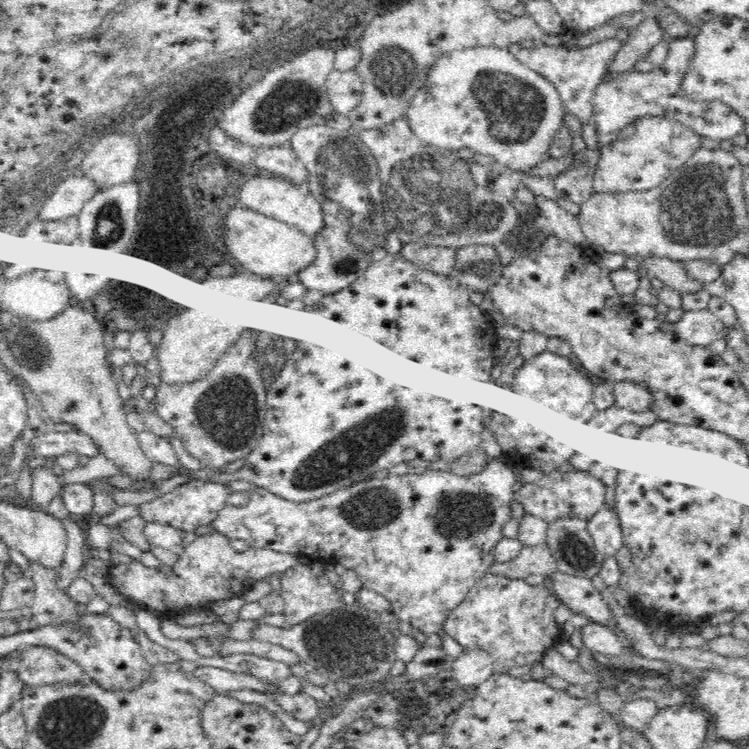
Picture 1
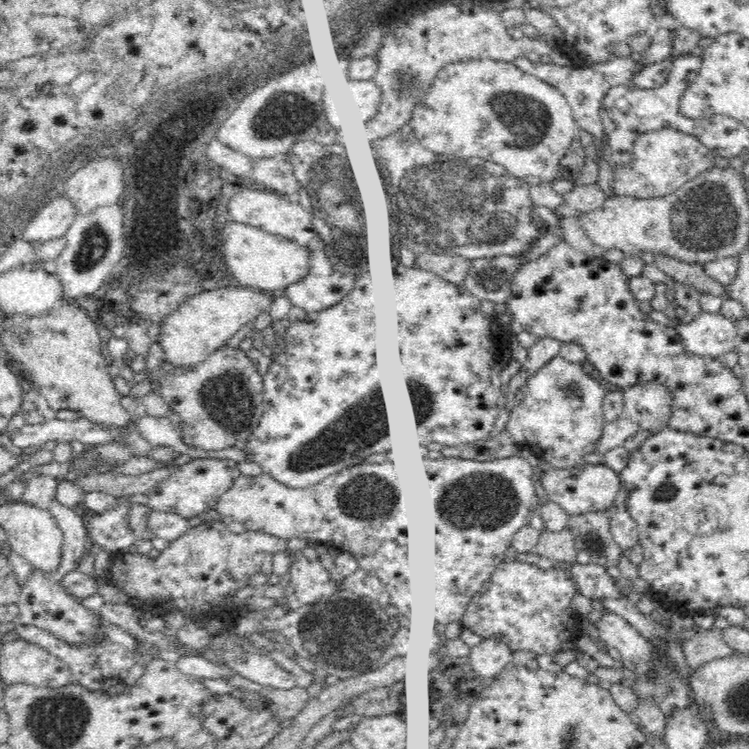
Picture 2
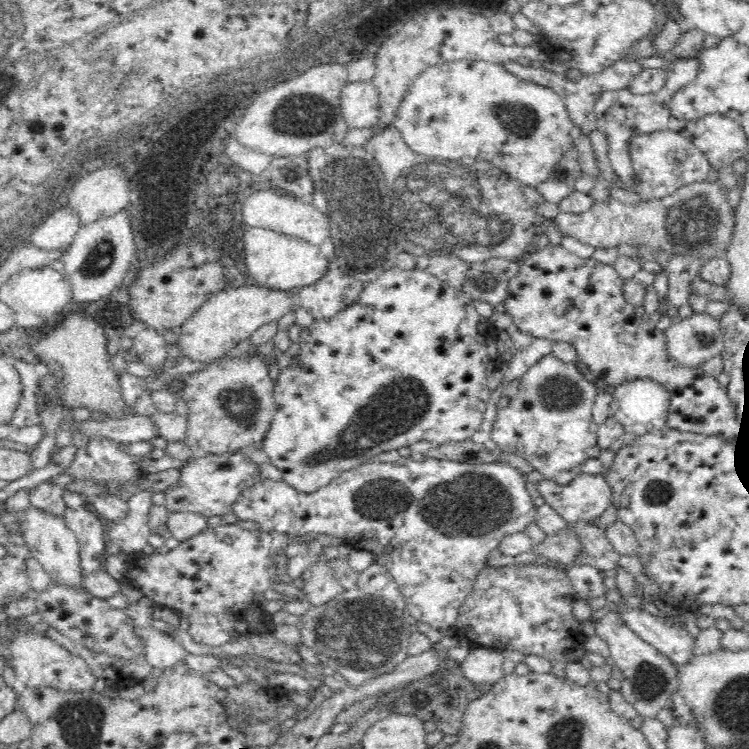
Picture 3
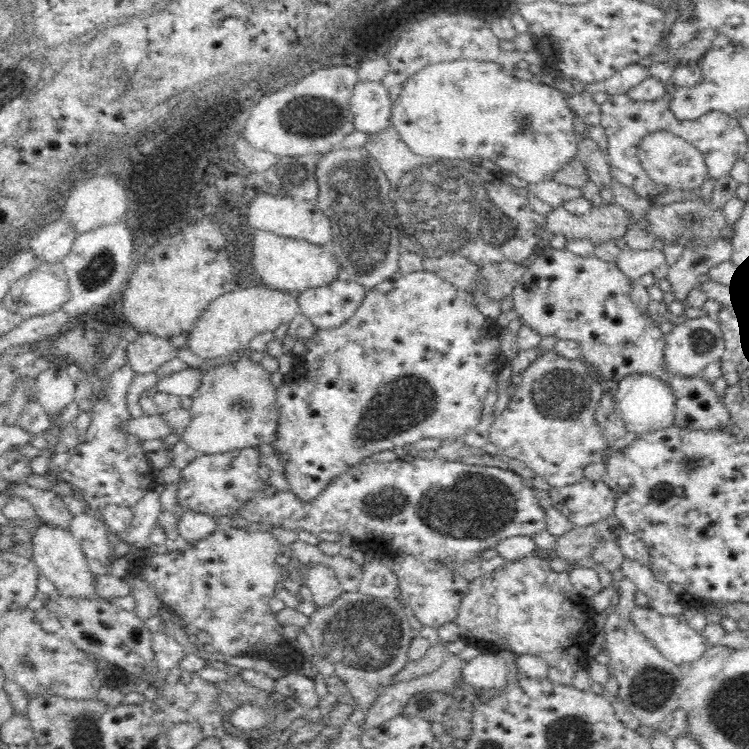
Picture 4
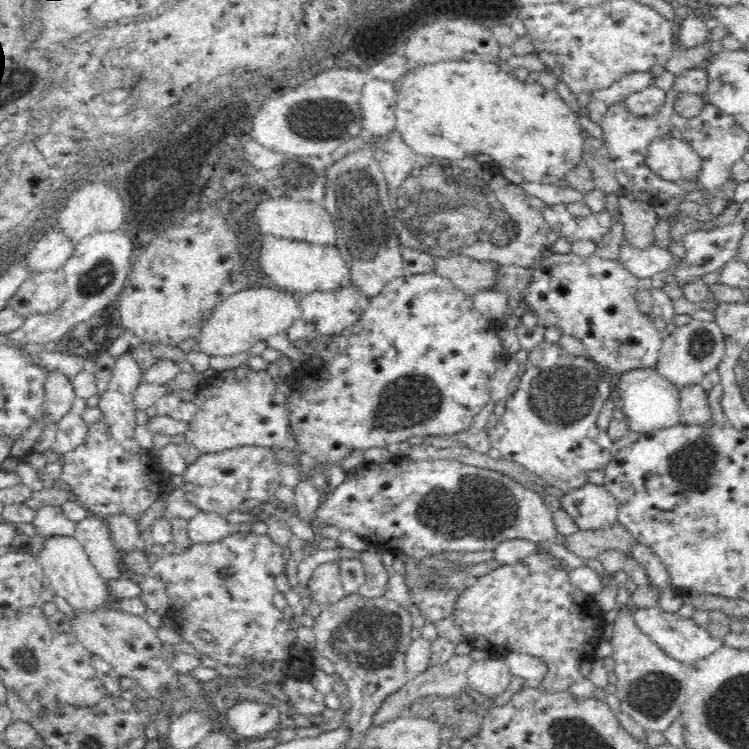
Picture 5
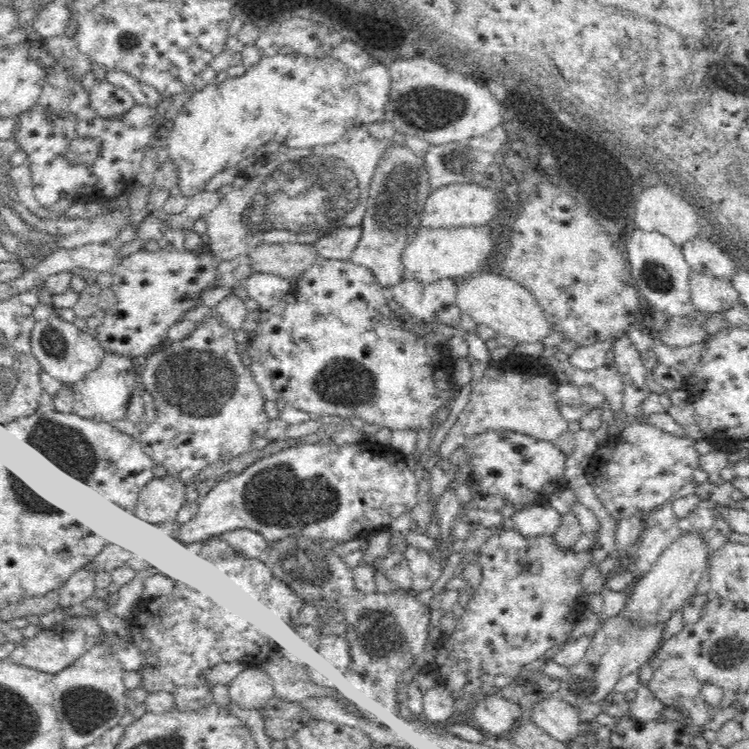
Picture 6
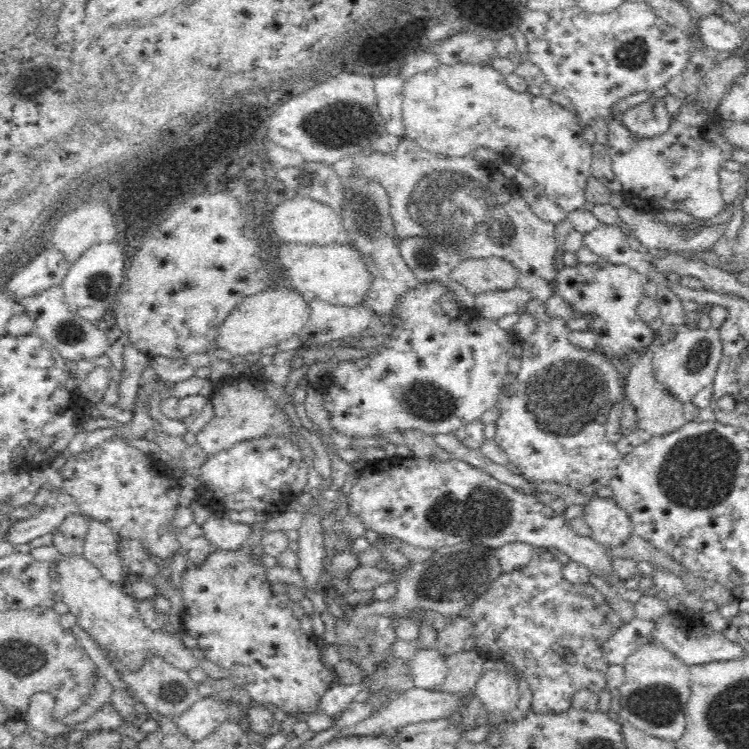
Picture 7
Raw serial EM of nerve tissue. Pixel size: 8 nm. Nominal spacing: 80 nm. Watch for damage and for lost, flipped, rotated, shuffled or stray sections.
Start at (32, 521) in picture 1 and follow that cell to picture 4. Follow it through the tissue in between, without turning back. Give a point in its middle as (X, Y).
(59, 556)

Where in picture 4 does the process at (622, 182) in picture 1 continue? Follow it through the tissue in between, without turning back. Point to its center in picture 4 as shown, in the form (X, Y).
(673, 163)

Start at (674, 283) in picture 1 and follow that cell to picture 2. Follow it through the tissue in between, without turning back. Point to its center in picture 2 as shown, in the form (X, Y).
(684, 273)

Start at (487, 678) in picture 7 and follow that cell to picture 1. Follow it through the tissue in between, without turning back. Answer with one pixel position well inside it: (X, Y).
(475, 666)

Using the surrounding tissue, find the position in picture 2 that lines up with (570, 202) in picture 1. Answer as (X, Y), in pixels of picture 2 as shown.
(578, 210)

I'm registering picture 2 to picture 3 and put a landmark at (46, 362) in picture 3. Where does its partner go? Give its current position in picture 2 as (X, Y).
(38, 363)

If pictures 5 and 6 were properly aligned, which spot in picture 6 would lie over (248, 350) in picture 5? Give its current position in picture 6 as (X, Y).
(510, 337)

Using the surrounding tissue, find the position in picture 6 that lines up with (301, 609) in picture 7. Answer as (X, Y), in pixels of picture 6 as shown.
(452, 603)

